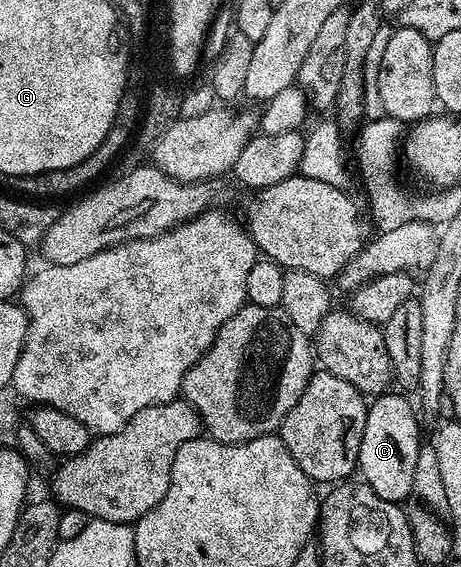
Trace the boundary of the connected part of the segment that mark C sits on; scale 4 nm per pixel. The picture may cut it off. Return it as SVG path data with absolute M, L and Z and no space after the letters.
M384 392L371 399L366 416L366 432L362 432L358 474L371 490L382 496L382 500L400 504L411 491L422 439L414 406L412 411L412 406L403 398L403 393L390 393Z

